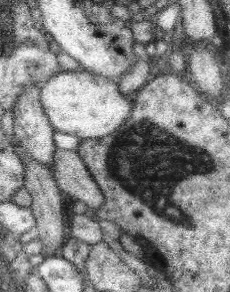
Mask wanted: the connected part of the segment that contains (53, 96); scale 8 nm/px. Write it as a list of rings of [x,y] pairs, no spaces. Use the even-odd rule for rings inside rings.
[[[78,69],[75,72],[64,71],[52,75],[41,84],[40,100],[48,114],[55,131],[64,132],[79,138],[103,138],[117,133],[122,124],[132,116],[134,96],[122,92],[119,83],[108,76],[100,76]]]

